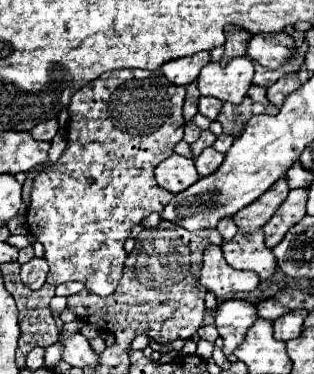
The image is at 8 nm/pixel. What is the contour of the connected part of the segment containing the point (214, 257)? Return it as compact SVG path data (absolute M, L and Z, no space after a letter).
M209 245L203 253L203 267L199 275L199 285L215 293L217 299L225 299L231 293L253 291L259 285L259 277L251 271L239 271L227 265L223 251L217 245Z

